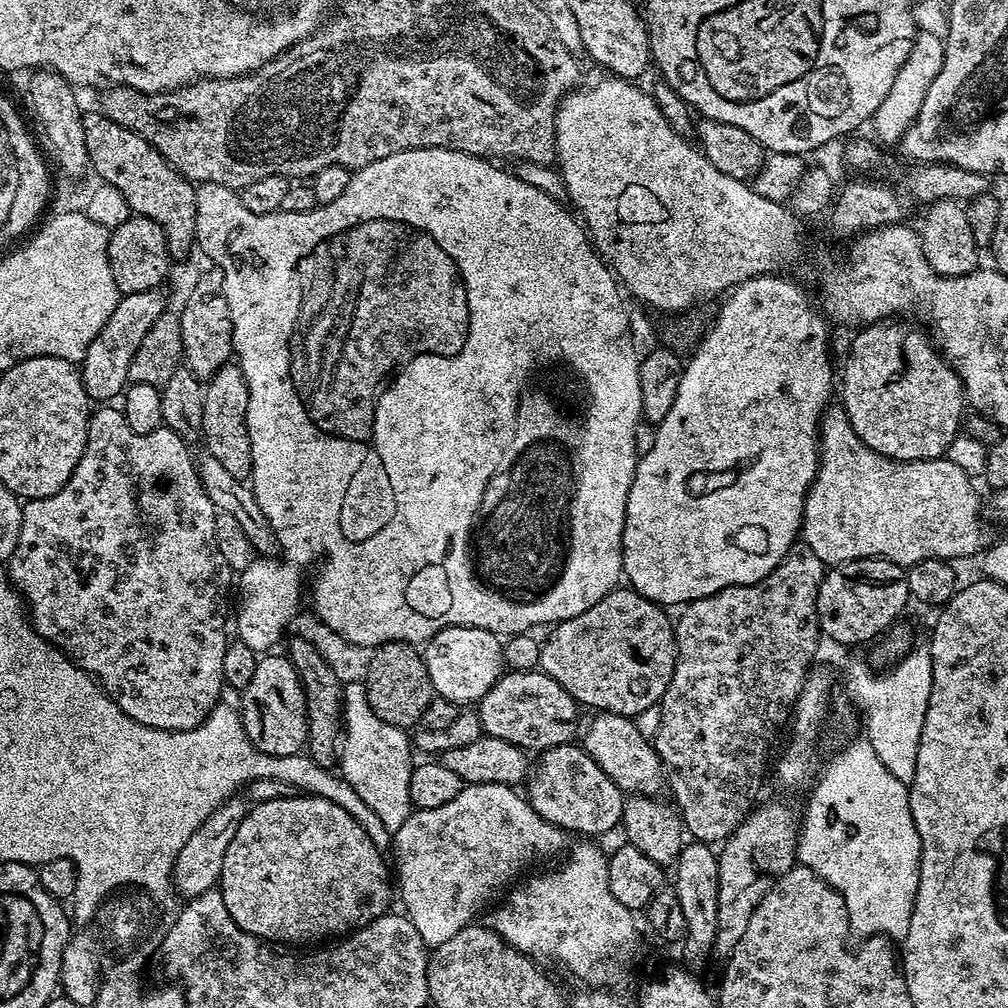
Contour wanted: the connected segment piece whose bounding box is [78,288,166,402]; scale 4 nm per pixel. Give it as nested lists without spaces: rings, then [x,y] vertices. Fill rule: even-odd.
[[[160,288],[142,290],[138,294],[130,294],[129,296],[121,295],[118,306],[114,306],[114,314],[110,314],[110,318],[106,318],[106,326],[102,326],[102,330],[98,330],[94,342],[90,342],[90,346],[86,350],[84,359],[78,364],[80,377],[86,386],[89,401],[112,402],[115,401],[112,400],[115,396],[117,399],[123,393],[130,383],[128,375],[130,374],[130,362],[134,362],[134,350],[138,350],[138,346],[142,346],[142,338],[146,338],[146,330],[150,330],[150,326],[154,326],[154,321],[165,310],[166,296]]]

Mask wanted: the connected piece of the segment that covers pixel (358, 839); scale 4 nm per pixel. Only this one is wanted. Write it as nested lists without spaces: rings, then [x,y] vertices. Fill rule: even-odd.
[[[297,794],[292,797],[280,797],[274,801],[262,801],[257,803],[249,812],[244,815],[244,820],[234,830],[234,838],[230,838],[230,846],[226,846],[226,859],[222,862],[222,874],[218,889],[222,899],[226,902],[226,909],[230,910],[230,917],[242,930],[246,930],[251,936],[260,937],[261,941],[273,942],[281,940],[284,944],[292,944],[295,940],[320,940],[323,936],[336,936],[351,933],[353,930],[365,928],[371,920],[385,915],[389,911],[388,903],[394,900],[394,880],[390,875],[390,868],[384,865],[385,853],[370,842],[370,834],[342,810],[334,802],[326,798]]]

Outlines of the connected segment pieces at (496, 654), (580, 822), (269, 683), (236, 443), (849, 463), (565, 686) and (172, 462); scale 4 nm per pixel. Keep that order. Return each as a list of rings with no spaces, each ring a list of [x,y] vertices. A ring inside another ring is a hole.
[[[470,626],[442,629],[426,641],[422,655],[433,693],[461,706],[479,702],[496,685],[506,668],[501,637]]]
[[[570,743],[546,748],[539,760],[540,765],[537,768],[535,765],[526,784],[526,789],[528,788],[526,799],[539,816],[546,818],[552,824],[557,824],[565,833],[581,832],[584,835],[581,837],[584,838],[597,838],[604,831],[623,821],[625,793],[621,792],[620,787],[614,782],[610,782],[602,766],[598,766],[598,762],[594,762],[594,758],[590,758],[590,754],[584,751],[583,747]]]
[[[264,654],[259,657],[256,669],[248,680],[248,685],[243,685],[240,698],[239,714],[244,722],[244,729],[250,738],[250,742],[260,752],[271,756],[298,756],[305,751],[308,743],[308,707],[304,691],[300,685],[300,676],[294,670],[294,666],[288,661],[287,655],[272,656],[276,654]]]
[[[229,362],[221,366],[207,381],[204,388],[204,409],[202,410],[203,447],[234,478],[244,482],[252,475],[252,455],[250,454],[250,434],[246,422],[248,409],[248,383],[239,363]]]
[[[832,406],[820,421],[820,467],[804,499],[803,543],[818,554],[825,566],[851,560],[879,558],[901,566],[923,560],[956,562],[959,556],[975,557],[984,540],[980,500],[972,489],[973,477],[946,458],[938,460],[891,460],[866,446],[850,426],[843,407]]]
[[[617,586],[606,593],[598,602],[594,602],[594,606],[590,606],[590,610],[586,610],[569,620],[563,620],[561,624],[555,625],[549,631],[552,633],[548,637],[543,637],[540,646],[539,671],[545,672],[550,678],[554,678],[554,682],[558,682],[558,686],[562,686],[562,690],[569,692],[576,699],[577,704],[585,709],[592,708],[591,710],[613,712],[619,716],[631,716],[634,718],[642,710],[660,703],[660,699],[664,697],[666,690],[670,686],[670,678],[674,674],[674,666],[676,665],[676,630],[673,617],[668,617],[664,612],[667,611],[661,605],[655,604],[653,600],[647,600],[646,597],[638,594],[631,586]]]
[[[100,406],[88,417],[88,437],[82,458],[70,474],[66,486],[58,494],[46,498],[27,501],[23,505],[22,526],[18,534],[18,546],[7,562],[6,571],[13,588],[26,601],[26,611],[36,633],[46,638],[55,648],[60,649],[69,660],[75,660],[84,672],[98,678],[109,693],[118,695],[118,703],[127,716],[142,726],[158,730],[190,730],[212,713],[221,703],[222,693],[226,687],[224,681],[224,659],[228,656],[228,632],[224,627],[230,624],[230,604],[228,608],[228,587],[233,587],[234,573],[226,566],[222,550],[218,550],[216,537],[216,507],[206,498],[202,482],[196,473],[193,453],[188,453],[189,445],[185,439],[165,426],[146,434],[130,430],[123,411],[116,406]]]

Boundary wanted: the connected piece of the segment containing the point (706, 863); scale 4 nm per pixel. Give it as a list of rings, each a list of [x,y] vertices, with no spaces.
[[[699,842],[685,843],[680,852],[680,859],[674,865],[676,883],[674,889],[678,896],[679,905],[686,917],[688,933],[682,941],[684,948],[683,967],[693,974],[700,974],[704,963],[713,959],[718,934],[718,866],[719,855],[713,845]]]

